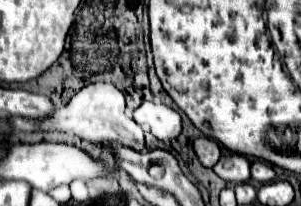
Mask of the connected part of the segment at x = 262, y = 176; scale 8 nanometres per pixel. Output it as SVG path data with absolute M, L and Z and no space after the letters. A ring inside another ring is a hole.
M253 161L251 163L251 177L255 181L261 181L261 183L269 183L275 179L275 171L269 163L265 161Z

